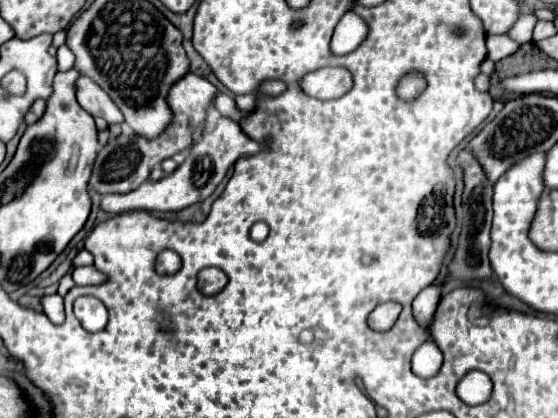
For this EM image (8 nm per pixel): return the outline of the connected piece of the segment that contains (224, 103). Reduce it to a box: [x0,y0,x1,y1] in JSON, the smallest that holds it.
[215,94,251,124]

